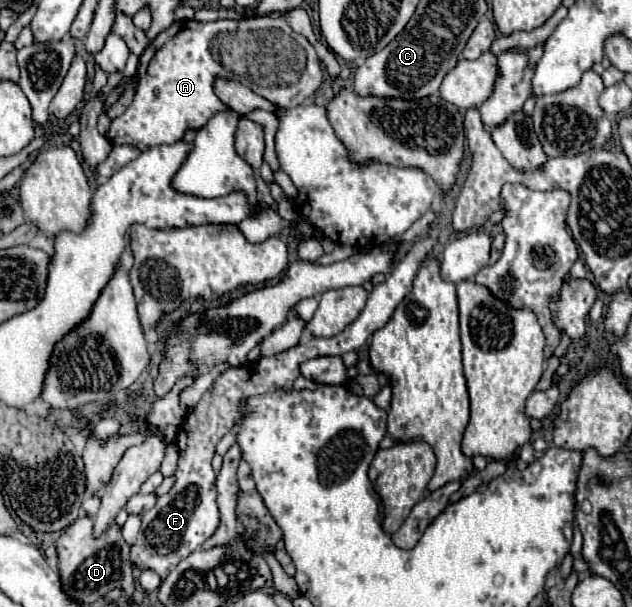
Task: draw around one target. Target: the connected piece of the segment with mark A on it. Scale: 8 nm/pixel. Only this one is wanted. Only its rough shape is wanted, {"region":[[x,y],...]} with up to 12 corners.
{"region":[[285,19],[175,21],[139,57],[107,139],[147,151],[225,109],[215,77],[277,107],[319,89]]}

